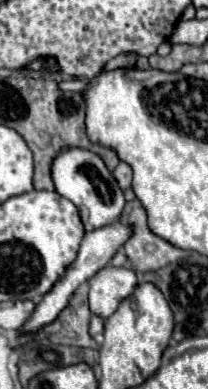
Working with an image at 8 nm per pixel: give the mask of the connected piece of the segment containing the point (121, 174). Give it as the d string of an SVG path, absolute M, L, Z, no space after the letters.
M120 162L120 164L114 168L112 174L114 174L114 178L118 180L118 184L120 184L122 190L130 188L130 184L132 184L132 168L130 168L126 162Z

